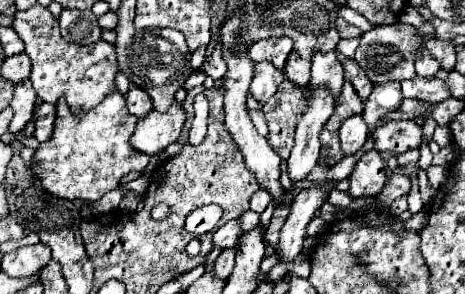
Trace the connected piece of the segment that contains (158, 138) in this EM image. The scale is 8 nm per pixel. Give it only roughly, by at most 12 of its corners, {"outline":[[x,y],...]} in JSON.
{"outline":[[179,104],[137,122],[129,144],[155,156],[177,142],[185,124]]}

